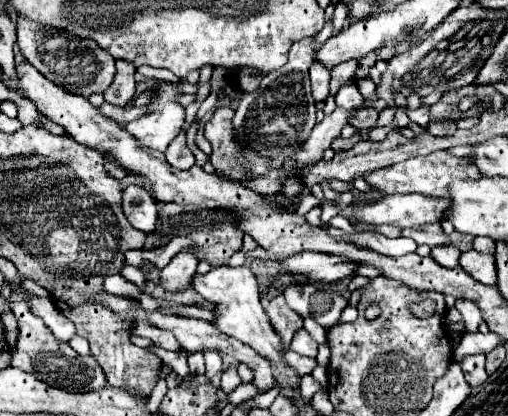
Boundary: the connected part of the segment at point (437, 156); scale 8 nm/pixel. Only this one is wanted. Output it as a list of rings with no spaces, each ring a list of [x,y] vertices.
[[[434,151],[426,157],[412,157],[402,163],[378,169],[366,175],[366,181],[384,193],[422,193],[428,197],[450,197],[450,183],[454,179],[480,179],[478,167],[470,163],[470,157],[454,157],[448,151]]]

